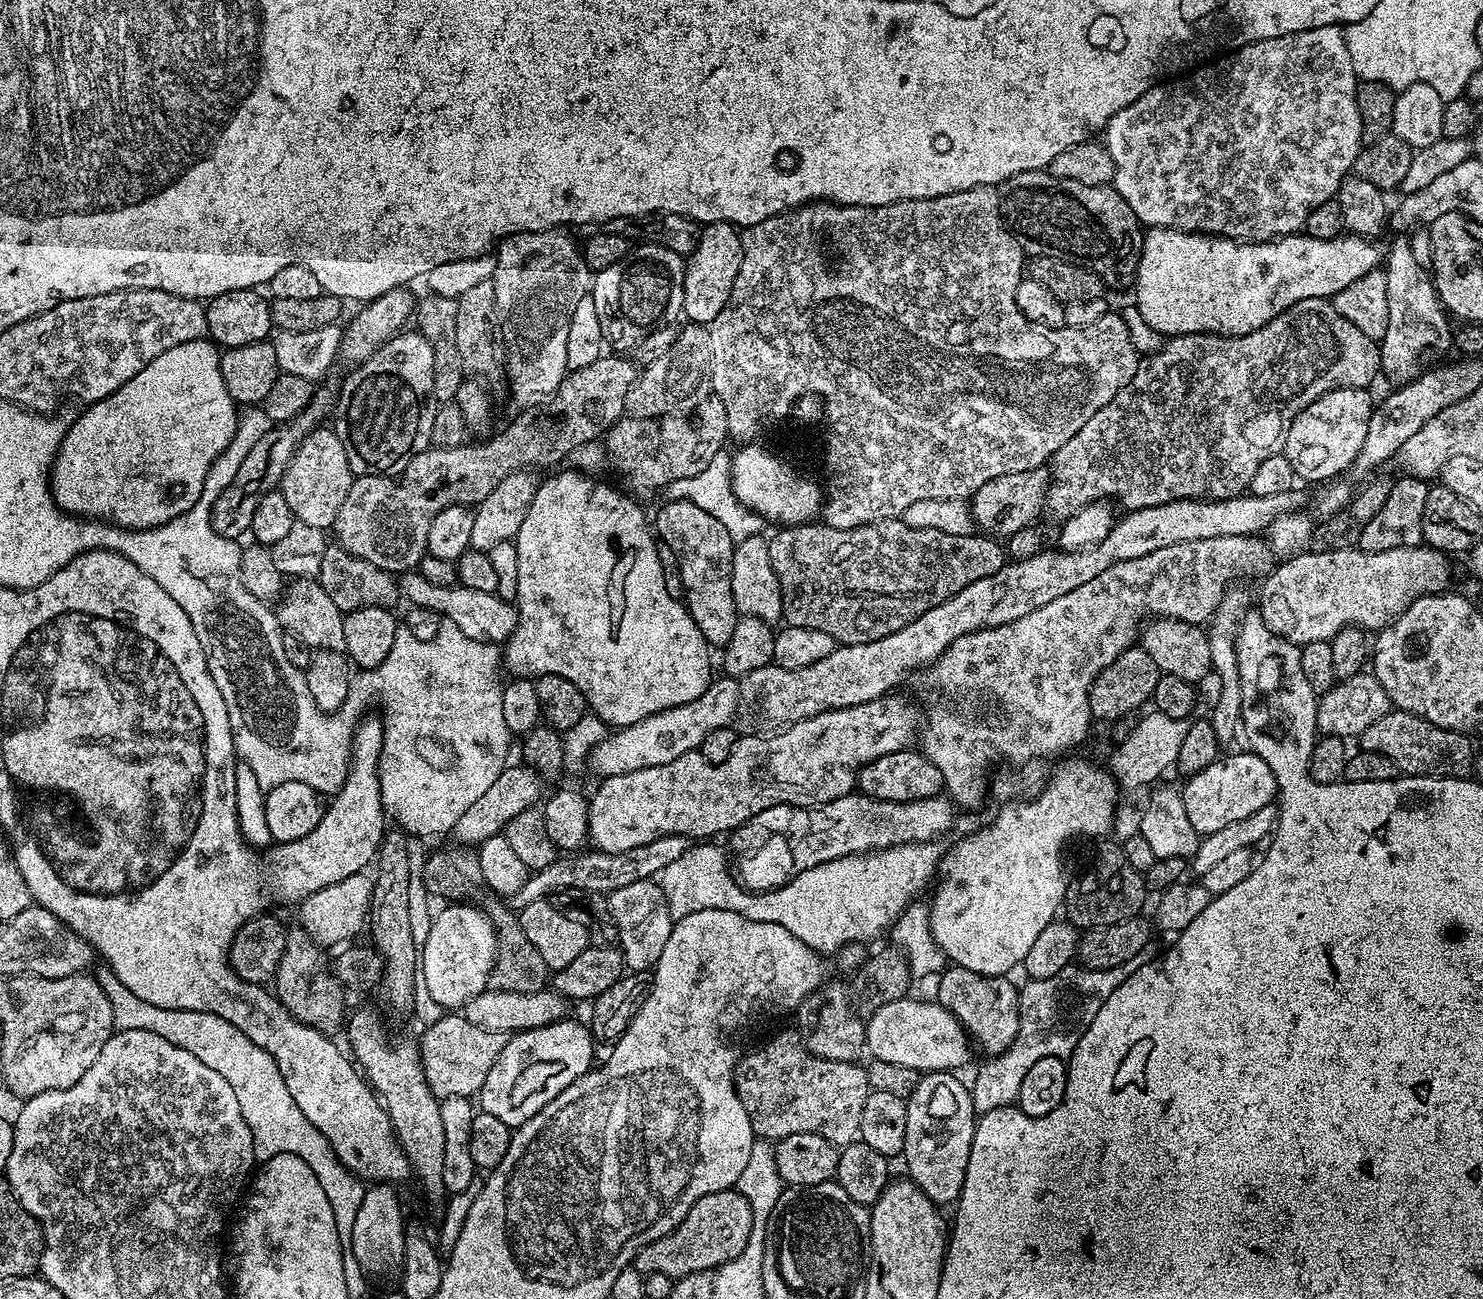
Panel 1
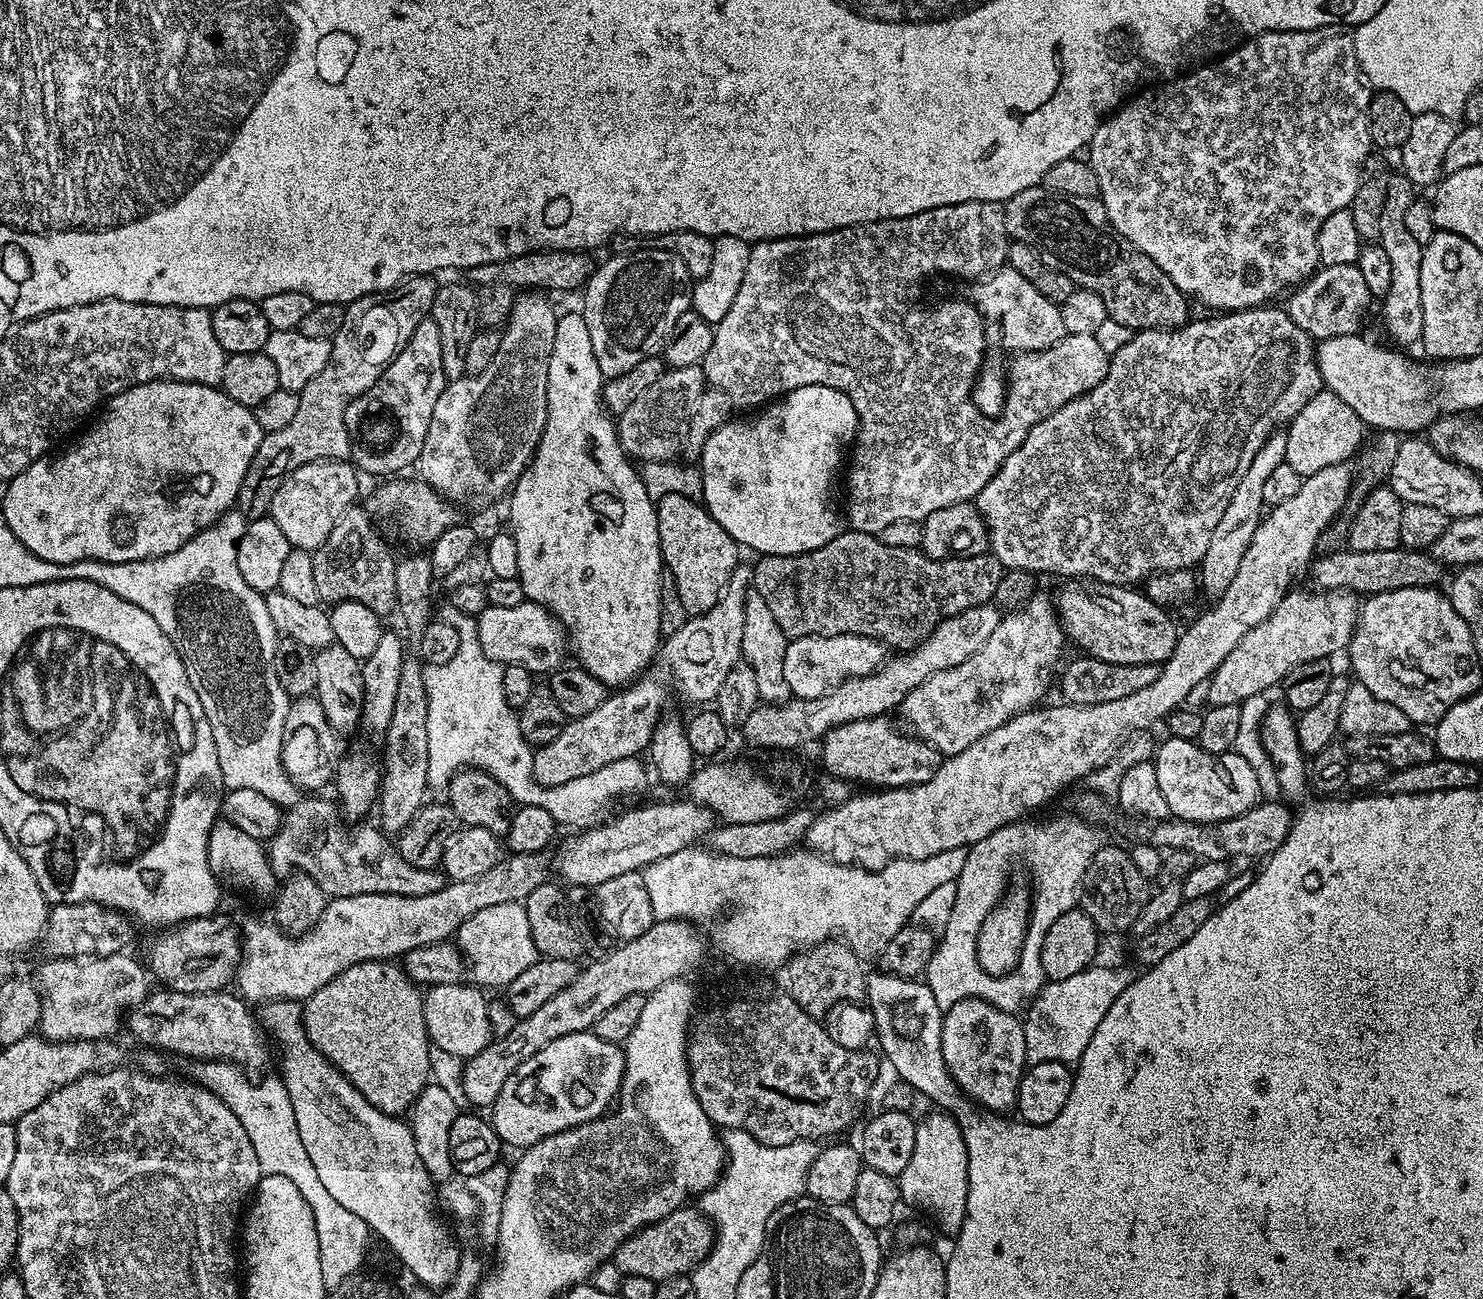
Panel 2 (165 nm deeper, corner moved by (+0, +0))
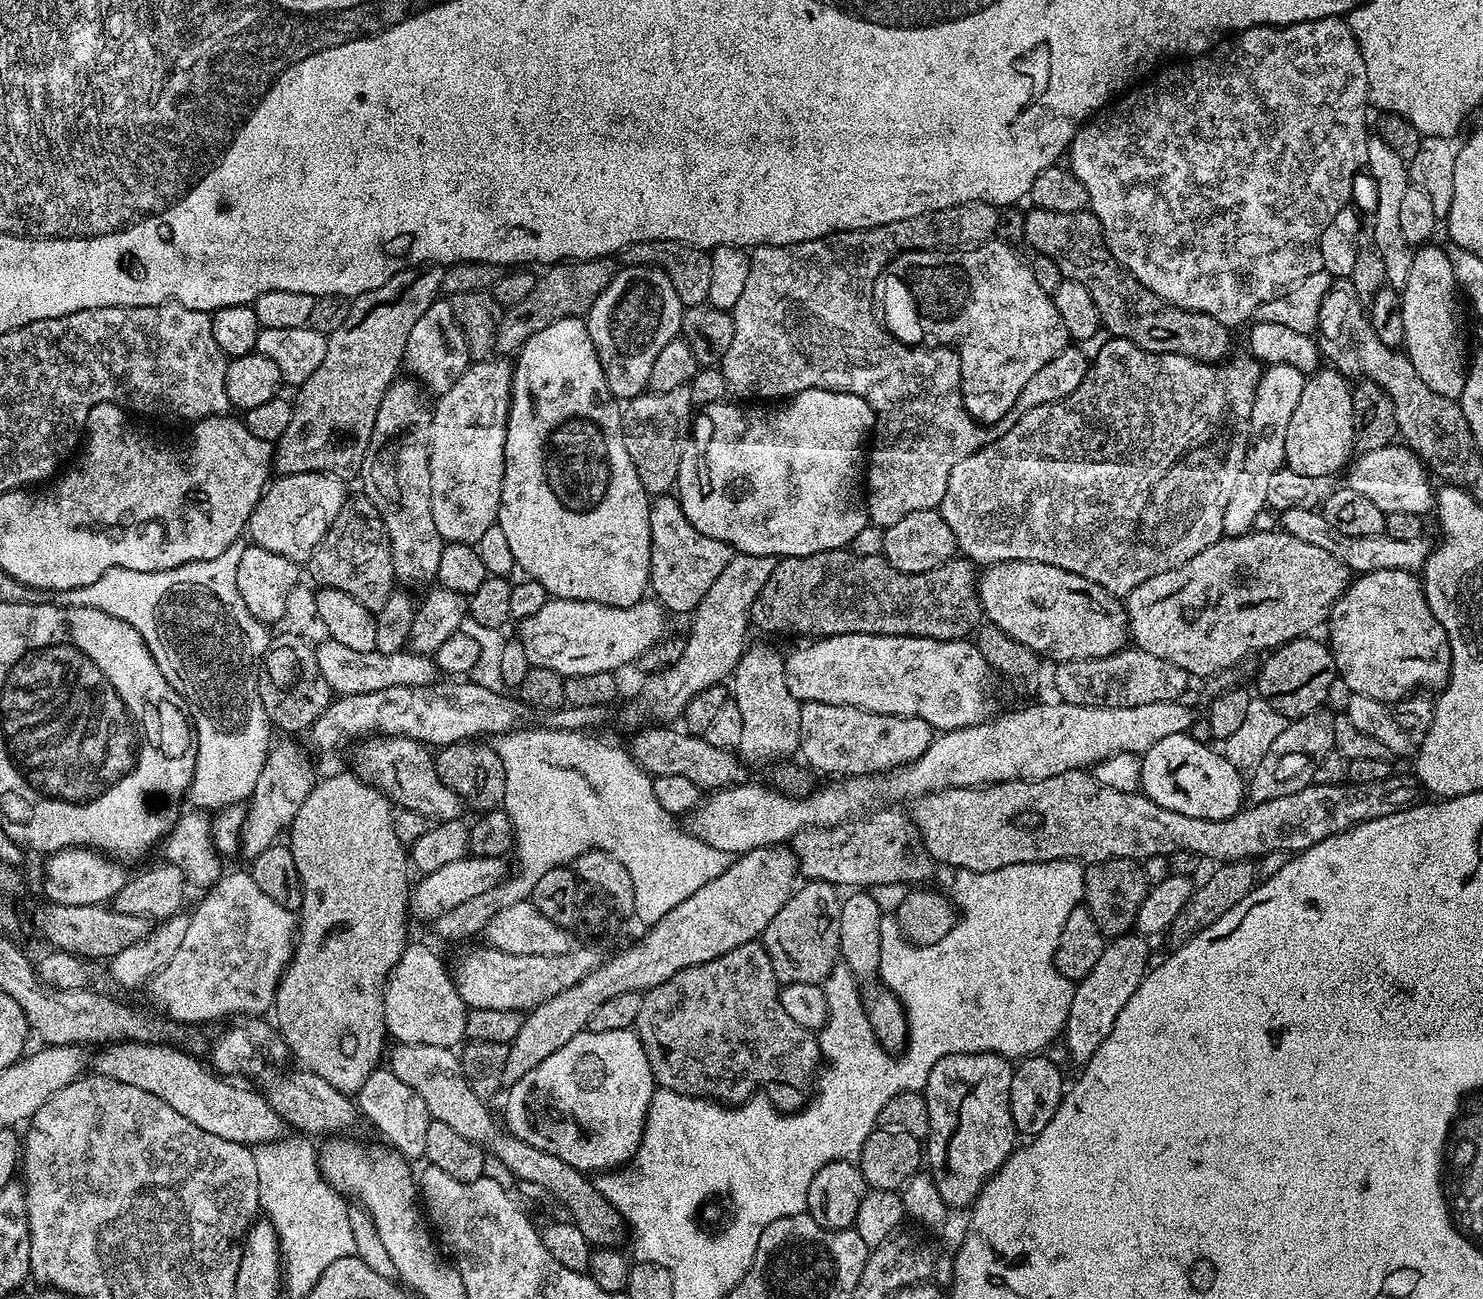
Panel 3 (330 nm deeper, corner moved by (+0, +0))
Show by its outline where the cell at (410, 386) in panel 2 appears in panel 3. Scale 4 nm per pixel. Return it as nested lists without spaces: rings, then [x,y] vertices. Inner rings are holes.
[[[438,298],[430,306],[430,310],[426,310],[426,314],[422,314],[418,322],[414,322],[410,338],[406,338],[403,367],[406,372],[408,368],[407,375],[411,379],[423,385],[429,393],[432,391],[433,397],[438,398],[443,392],[450,390],[450,386],[454,386],[458,378],[462,378],[469,363],[468,343],[454,318],[452,301],[448,298]]]

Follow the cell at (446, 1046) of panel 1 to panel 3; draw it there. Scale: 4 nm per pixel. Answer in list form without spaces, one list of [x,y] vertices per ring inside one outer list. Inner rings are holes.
[[[791,847],[759,848],[737,855],[729,863],[728,868],[722,870],[722,874],[718,874],[718,878],[714,878],[714,882],[706,882],[706,886],[702,886],[702,890],[694,890],[694,894],[690,894],[690,898],[686,898],[686,902],[678,902],[678,906],[674,906],[674,910],[670,910],[670,914],[666,914],[658,923],[651,925],[645,931],[648,933],[637,944],[622,949],[617,956],[612,956],[609,960],[607,957],[590,974],[586,974],[586,978],[582,978],[582,982],[570,986],[570,990],[562,990],[562,994],[554,994],[554,998],[531,1009],[525,1015],[522,1030],[518,1030],[518,1034],[508,1044],[506,1070],[502,1070],[504,1085],[510,1086],[514,1082],[518,1082],[518,1078],[530,1074],[530,1070],[534,1070],[534,1066],[538,1066],[544,1059],[550,1058],[550,1054],[554,1054],[554,1050],[566,1046],[566,1042],[570,1042],[570,1038],[585,1031],[590,1018],[594,1018],[594,1010],[598,1010],[598,1006],[602,1006],[602,1002],[606,1002],[607,999],[627,992],[643,994],[648,989],[674,978],[674,974],[678,974],[678,970],[686,970],[690,966],[710,962],[751,940],[759,941],[764,935],[766,926],[770,926],[770,922],[774,922],[774,914],[778,914],[778,910],[782,910],[784,903],[792,896],[794,891],[792,879],[797,879],[797,876],[797,860]]]

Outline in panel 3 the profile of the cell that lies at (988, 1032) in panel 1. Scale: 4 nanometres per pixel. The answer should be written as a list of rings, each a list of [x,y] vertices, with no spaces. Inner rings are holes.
[[[993,1052],[950,1054],[946,1058],[938,1058],[938,1062],[934,1062],[934,1070],[930,1070],[930,1078],[926,1078],[922,1093],[926,1110],[930,1110],[930,1130],[926,1137],[926,1168],[938,1186],[938,1194],[942,1194],[942,1202],[947,1204],[949,1209],[971,1209],[988,1179],[1004,1165],[1006,1158],[1012,1155],[1017,1147],[1018,1133],[1014,1118],[1010,1114],[1013,1067],[1013,1061],[1007,1056],[999,1056]]]

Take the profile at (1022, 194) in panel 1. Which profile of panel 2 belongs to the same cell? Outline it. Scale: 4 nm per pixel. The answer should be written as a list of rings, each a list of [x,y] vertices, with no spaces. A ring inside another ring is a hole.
[[[1027,188],[1003,205],[1006,230],[1012,240],[1026,242],[1050,266],[1062,270],[1073,285],[1102,298],[1109,320],[1133,330],[1183,328],[1189,323],[1189,297],[1170,282],[1154,261],[1146,258],[1110,222],[1106,206],[1097,197],[1059,196],[1049,188]]]

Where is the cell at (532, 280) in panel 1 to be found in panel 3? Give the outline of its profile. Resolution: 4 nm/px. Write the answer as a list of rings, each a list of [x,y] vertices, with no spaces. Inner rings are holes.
[[[508,358],[469,363],[467,370],[435,401],[430,434],[430,494],[434,523],[443,541],[475,545],[485,530],[497,523],[504,481],[504,451],[508,434],[508,415],[512,401],[513,361]]]

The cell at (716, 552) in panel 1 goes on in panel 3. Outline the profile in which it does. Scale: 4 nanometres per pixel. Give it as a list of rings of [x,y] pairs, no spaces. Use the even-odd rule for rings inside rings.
[[[665,494],[655,497],[649,503],[650,510],[650,570],[648,583],[655,599],[663,604],[669,613],[685,612],[691,614],[696,607],[706,598],[710,586],[718,579],[718,574],[726,570],[731,562],[734,549],[732,545],[710,538],[700,532],[699,527],[688,521],[686,513],[680,509],[680,504],[675,500],[675,495]]]

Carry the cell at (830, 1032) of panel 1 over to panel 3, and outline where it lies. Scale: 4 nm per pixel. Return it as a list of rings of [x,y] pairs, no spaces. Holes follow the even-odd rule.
[[[808,880],[801,883],[792,896],[784,903],[782,910],[774,914],[774,922],[766,926],[762,943],[770,954],[774,974],[781,985],[786,984],[819,984],[823,985],[828,975],[838,967],[840,960],[840,902],[838,888],[822,880]]]

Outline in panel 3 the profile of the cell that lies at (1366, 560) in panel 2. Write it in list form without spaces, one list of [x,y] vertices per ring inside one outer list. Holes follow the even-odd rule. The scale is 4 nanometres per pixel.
[[[1253,530],[1245,536],[1224,536],[1206,546],[1202,554],[1194,554],[1178,570],[1154,574],[1154,578],[1146,578],[1142,586],[1129,592],[1123,606],[1131,643],[1146,650],[1146,654],[1154,654],[1154,658],[1166,658],[1166,662],[1182,666],[1189,677],[1196,678],[1216,676],[1251,652],[1262,654],[1299,636],[1315,633],[1315,628],[1327,621],[1338,598],[1348,589],[1350,571],[1329,551],[1302,542],[1288,532],[1260,531]]]

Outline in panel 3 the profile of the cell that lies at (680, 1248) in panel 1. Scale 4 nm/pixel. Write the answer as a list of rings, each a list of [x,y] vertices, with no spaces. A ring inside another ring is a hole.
[[[397,1043],[395,1047],[396,1049],[393,1052],[391,1049],[390,1052],[390,1060],[392,1056],[390,1071],[398,1078],[402,1078],[402,1082],[406,1082],[410,1090],[420,1095],[422,1102],[426,1102],[426,1110],[433,1120],[446,1122],[446,1126],[450,1126],[457,1134],[462,1134],[462,1138],[470,1138],[470,1142],[479,1144],[487,1155],[498,1158],[517,1181],[525,1180],[526,1183],[557,1196],[568,1207],[567,1215],[576,1223],[578,1230],[582,1230],[589,1244],[616,1246],[621,1243],[619,1240],[623,1236],[625,1239],[624,1219],[620,1217],[612,1203],[596,1191],[593,1181],[585,1173],[562,1162],[562,1158],[554,1154],[546,1154],[546,1150],[538,1150],[538,1146],[522,1142],[522,1138],[513,1136],[511,1132],[501,1127],[498,1120],[496,1125],[496,1120],[488,1109],[489,1105],[479,1100],[474,1090],[470,1090],[470,1082],[466,1082],[460,1057],[453,1049],[402,1043]]]

